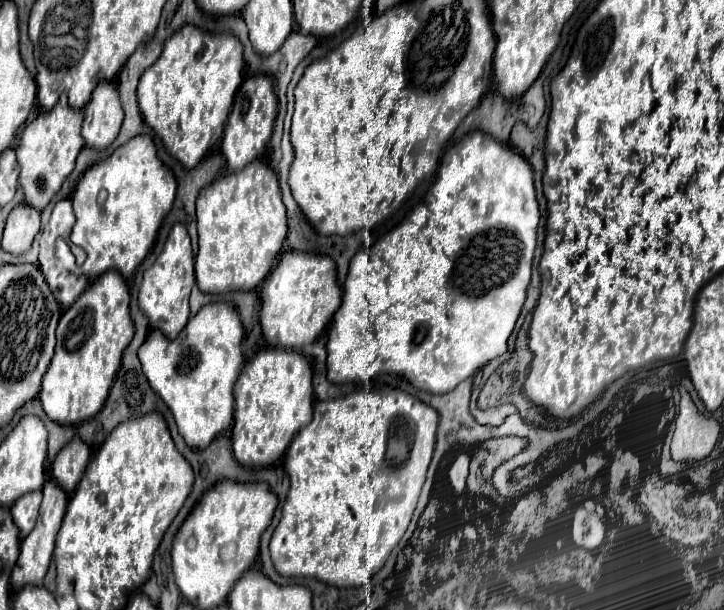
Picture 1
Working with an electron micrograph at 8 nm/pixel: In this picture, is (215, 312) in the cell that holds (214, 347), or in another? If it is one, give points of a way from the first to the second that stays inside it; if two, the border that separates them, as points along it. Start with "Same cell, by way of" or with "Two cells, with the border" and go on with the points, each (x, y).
Same cell, by way of (200, 347)

